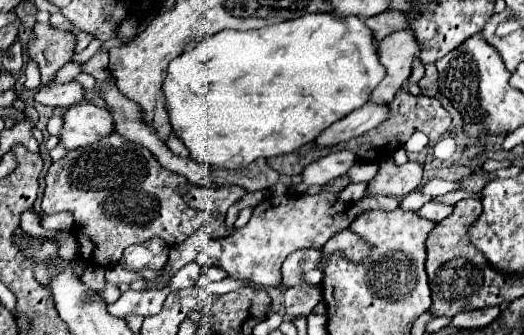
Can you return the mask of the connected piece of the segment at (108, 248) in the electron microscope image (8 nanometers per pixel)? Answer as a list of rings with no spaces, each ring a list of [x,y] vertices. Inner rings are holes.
[[[113,133],[89,147],[69,151],[61,161],[51,163],[45,177],[41,211],[45,215],[71,211],[75,223],[81,225],[77,235],[81,257],[97,265],[113,265],[121,259],[125,247],[151,237],[161,237],[167,245],[183,243],[207,223],[213,223],[217,239],[229,233],[225,225],[227,213],[217,209],[215,217],[207,221],[203,211],[189,207],[185,199],[181,199],[177,187],[185,187],[187,183],[189,181],[181,179],[181,175],[163,169],[149,149]]]

